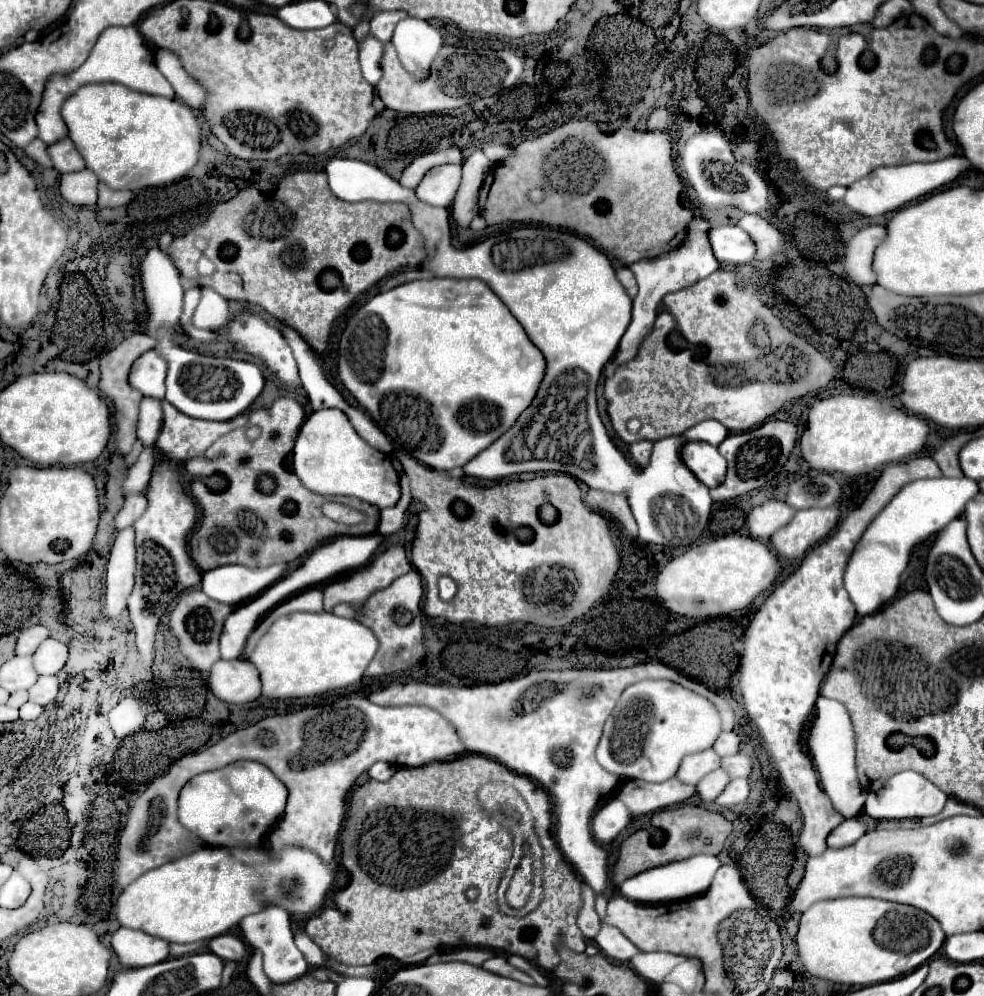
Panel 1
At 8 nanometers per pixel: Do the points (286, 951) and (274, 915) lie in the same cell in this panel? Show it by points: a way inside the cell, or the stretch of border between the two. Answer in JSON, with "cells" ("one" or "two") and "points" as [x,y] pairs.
{"cells":"one","points":[[274,933]]}

